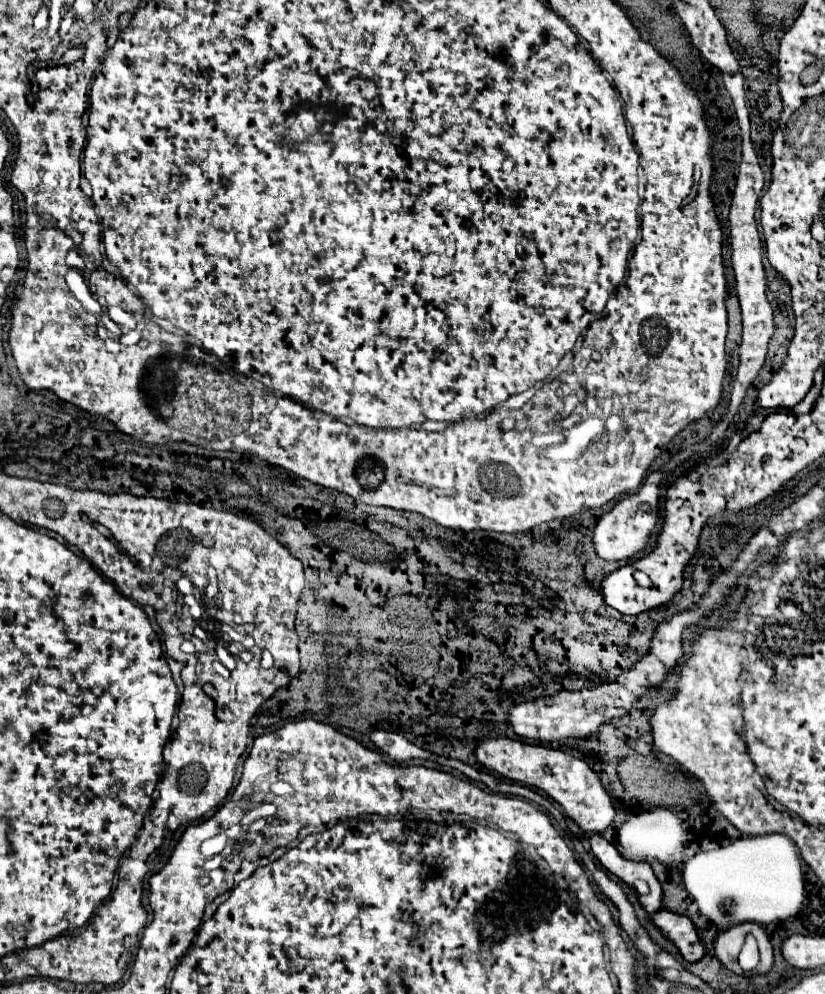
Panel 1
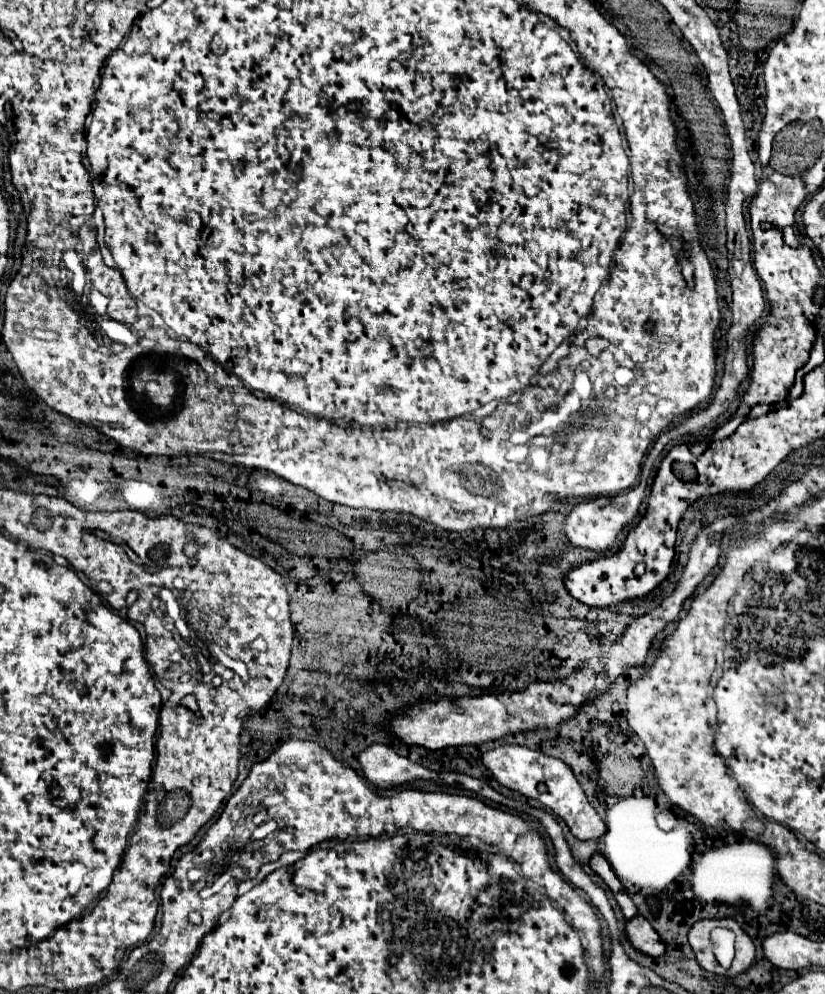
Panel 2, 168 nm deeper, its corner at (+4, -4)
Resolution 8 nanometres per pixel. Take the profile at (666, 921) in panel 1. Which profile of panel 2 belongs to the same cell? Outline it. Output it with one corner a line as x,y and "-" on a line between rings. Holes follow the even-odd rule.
636,915
626,923
626,937
636,951
648,957
660,957
666,951
666,945
660,941
658,933
642,915

